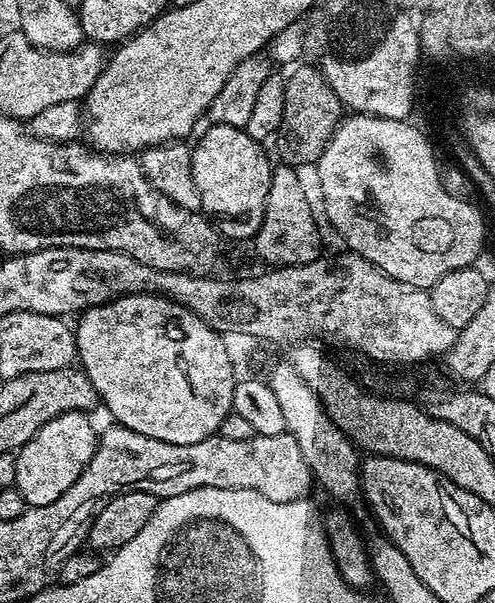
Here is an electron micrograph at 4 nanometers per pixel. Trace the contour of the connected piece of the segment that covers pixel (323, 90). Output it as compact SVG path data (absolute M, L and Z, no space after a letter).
M294 65L288 71L285 80L287 100L283 100L283 120L279 131L281 150L289 157L286 158L288 165L294 168L312 167L317 163L331 136L343 121L341 100L325 79L324 73L316 65L301 65Z

